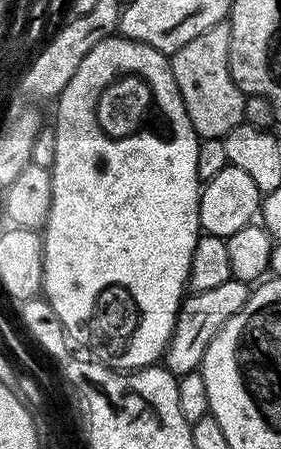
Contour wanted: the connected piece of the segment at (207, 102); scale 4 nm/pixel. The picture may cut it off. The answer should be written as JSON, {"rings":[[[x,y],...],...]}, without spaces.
{"rings":[[[226,22],[209,28],[200,37],[195,37],[193,41],[189,41],[188,45],[182,46],[179,51],[174,52],[169,61],[174,80],[177,81],[182,100],[185,101],[185,109],[189,114],[190,123],[200,138],[223,138],[233,128],[238,127],[243,120],[245,96],[232,81],[231,71],[228,68],[228,29],[229,25]]]}

